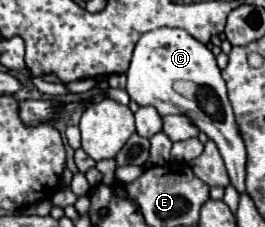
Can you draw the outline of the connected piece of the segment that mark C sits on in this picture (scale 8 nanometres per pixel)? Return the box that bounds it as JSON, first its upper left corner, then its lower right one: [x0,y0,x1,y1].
[126,27,246,193]

